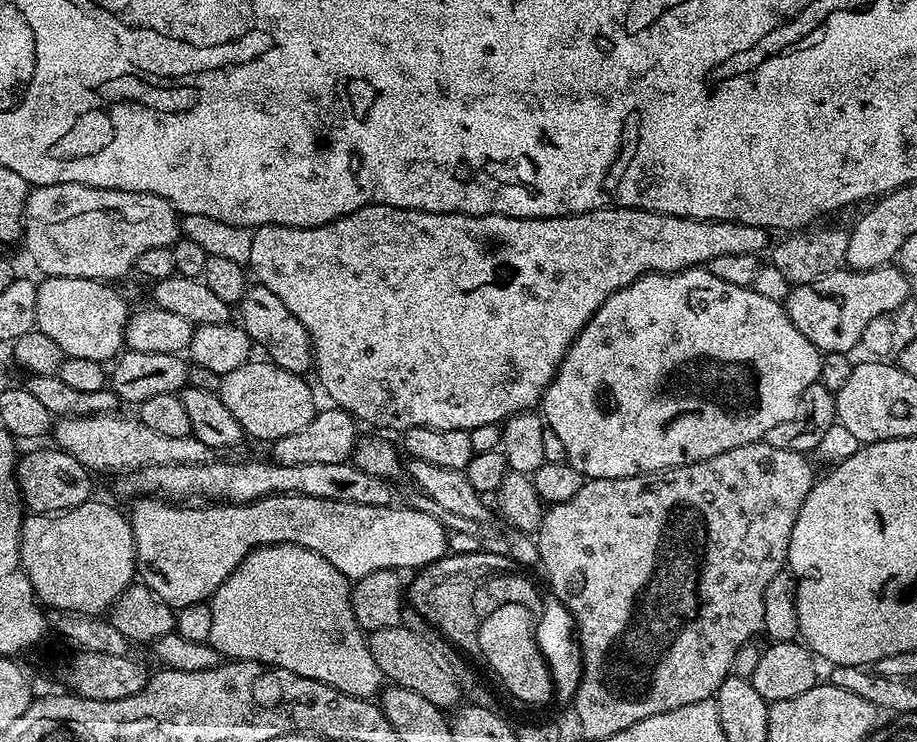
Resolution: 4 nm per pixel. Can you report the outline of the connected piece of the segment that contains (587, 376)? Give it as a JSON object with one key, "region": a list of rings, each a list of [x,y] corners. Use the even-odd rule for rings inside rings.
{"region":[[[707,267],[687,268],[684,272],[648,272],[645,276],[640,276],[630,286],[619,288],[614,294],[610,294],[610,298],[606,298],[606,302],[602,302],[602,306],[592,317],[590,322],[586,322],[586,326],[576,336],[576,340],[568,347],[568,352],[564,356],[564,360],[558,366],[558,370],[552,375],[552,381],[544,390],[544,395],[540,397],[538,405],[539,411],[542,413],[547,428],[554,430],[554,434],[558,434],[558,438],[562,441],[562,446],[566,446],[567,464],[574,466],[574,470],[578,470],[589,480],[613,480],[614,478],[630,478],[631,476],[642,476],[646,472],[663,472],[665,468],[681,468],[684,464],[695,464],[698,460],[709,460],[718,454],[722,454],[726,450],[734,450],[738,446],[746,446],[763,441],[766,430],[771,430],[773,426],[779,426],[781,422],[794,418],[794,410],[798,410],[798,402],[802,398],[802,394],[806,390],[806,386],[817,383],[820,378],[820,351],[814,346],[814,342],[810,342],[810,338],[805,338],[798,331],[798,326],[794,326],[794,322],[790,322],[788,311],[784,309],[783,303],[770,298],[762,298],[762,294],[758,294],[750,288],[742,286],[730,286],[730,282],[722,282],[722,278],[714,278],[714,274],[710,274]]]}

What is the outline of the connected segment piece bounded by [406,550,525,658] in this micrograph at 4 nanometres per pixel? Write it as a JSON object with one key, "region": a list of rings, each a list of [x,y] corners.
{"region":[[[481,550],[474,554],[462,554],[453,556],[445,554],[441,560],[434,561],[433,564],[427,564],[426,567],[419,569],[416,576],[406,588],[407,603],[433,629],[436,628],[453,644],[456,648],[461,648],[468,656],[474,658],[480,656],[480,647],[478,646],[478,630],[482,622],[488,616],[478,609],[476,604],[476,595],[479,591],[492,583],[492,580],[499,579],[521,579],[525,576],[521,565],[517,564],[511,556],[496,552],[487,552]]]}

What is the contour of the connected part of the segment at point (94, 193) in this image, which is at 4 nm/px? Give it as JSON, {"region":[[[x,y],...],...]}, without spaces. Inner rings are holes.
{"region":[[[51,184],[50,186],[35,186],[29,191],[26,198],[26,210],[24,211],[24,235],[22,244],[28,247],[28,252],[32,255],[32,260],[41,268],[44,276],[65,276],[66,278],[90,278],[91,280],[102,280],[105,282],[116,282],[119,276],[124,276],[129,271],[135,269],[138,258],[146,254],[146,250],[155,248],[171,248],[177,240],[181,239],[180,231],[181,217],[173,208],[169,200],[158,198],[154,194],[145,192],[123,192],[113,188],[95,188],[85,184]]]}

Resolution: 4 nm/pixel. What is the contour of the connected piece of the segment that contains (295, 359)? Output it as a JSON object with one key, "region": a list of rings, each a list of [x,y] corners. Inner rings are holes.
{"region":[[[256,282],[246,289],[238,305],[238,323],[246,330],[257,349],[265,348],[268,351],[266,356],[271,363],[277,364],[282,370],[301,374],[313,371],[312,343],[306,334],[306,328],[302,322],[298,322],[298,318],[294,318],[294,314],[290,314],[290,310],[286,310],[276,295],[266,290],[266,286]]]}

